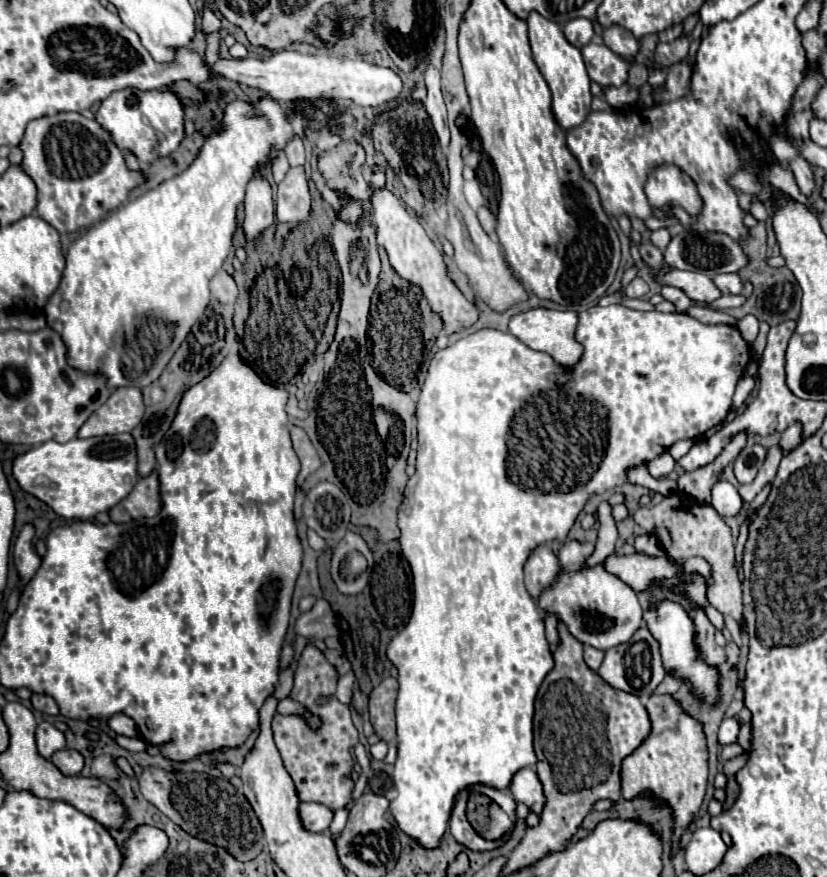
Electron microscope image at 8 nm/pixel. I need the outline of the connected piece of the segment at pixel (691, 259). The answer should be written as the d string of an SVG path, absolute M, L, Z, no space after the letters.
M676 229L672 231L672 239L664 251L664 259L668 265L674 265L676 269L686 269L686 271L696 271L696 273L706 273L708 277L716 277L720 273L738 273L750 263L750 257L744 253L742 245L716 231L706 231L706 229Z

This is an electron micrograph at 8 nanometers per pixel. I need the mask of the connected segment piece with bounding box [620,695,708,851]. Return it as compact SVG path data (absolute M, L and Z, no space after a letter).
M652 695L646 701L650 715L650 735L640 743L640 747L622 759L622 795L632 799L642 791L650 791L656 799L666 801L674 809L676 829L674 829L674 851L678 849L684 829L690 825L694 815L700 809L700 803L706 793L708 777L708 747L704 725L684 713L680 703L672 695Z

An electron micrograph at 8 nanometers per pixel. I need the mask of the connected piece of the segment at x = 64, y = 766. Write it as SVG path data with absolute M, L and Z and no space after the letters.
M62 749L58 753L52 755L50 759L62 775L80 775L82 767L84 767L84 759L78 751L70 751L70 749Z

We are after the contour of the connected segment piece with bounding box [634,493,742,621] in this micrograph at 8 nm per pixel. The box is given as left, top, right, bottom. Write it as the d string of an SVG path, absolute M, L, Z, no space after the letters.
M672 493L666 495L652 509L640 507L634 513L634 521L660 541L662 549L672 561L686 561L688 557L694 555L704 557L712 567L710 583L708 583L710 605L716 607L720 613L732 615L736 621L742 621L742 589L736 571L732 531L712 505L688 499L684 493Z

